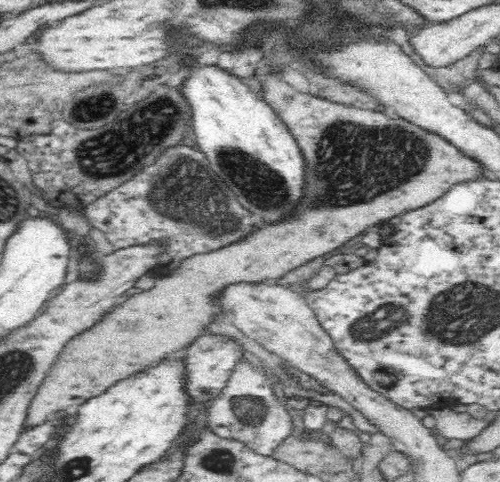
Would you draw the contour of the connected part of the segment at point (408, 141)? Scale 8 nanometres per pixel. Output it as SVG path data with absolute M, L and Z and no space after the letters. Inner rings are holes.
M271 71L270 74L260 78L265 86L264 102L271 106L275 115L289 128L303 150L304 159L307 159L307 193L297 211L297 219L291 215L291 219L282 223L263 224L237 243L184 259L177 269L157 275L151 289L124 298L119 305L105 312L100 320L91 324L91 327L74 335L65 343L31 398L22 432L42 425L69 405L81 405L89 398L105 393L106 389L118 381L142 373L151 365L163 361L167 355L187 347L196 337L205 333L205 327L211 325L217 315L220 316L218 307L210 299L225 284L280 279L311 259L338 249L356 235L364 235L375 224L385 223L405 211L429 205L429 202L439 199L454 183L483 177L481 167L476 161L465 157L438 135L421 131L420 127L403 119L390 117L386 112L377 112L355 104L349 107L318 98L304 90L300 92L285 84L280 73ZM445 157L451 157L449 169L445 169ZM347 159L351 159L349 165L341 165Z

